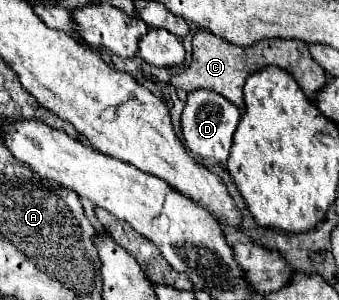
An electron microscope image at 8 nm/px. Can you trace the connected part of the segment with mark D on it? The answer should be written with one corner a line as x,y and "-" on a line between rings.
204,89
192,91
192,93
188,93
186,107
180,117
184,143
200,159
226,163
238,119
240,119
240,109
236,105
232,105
226,97
218,95
216,91
204,91

